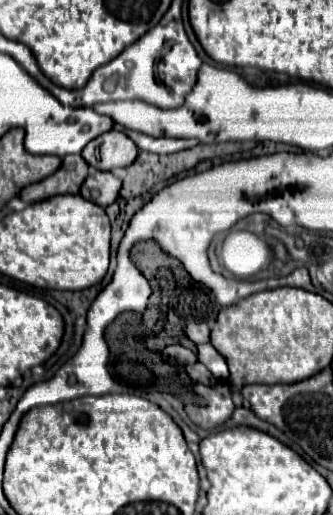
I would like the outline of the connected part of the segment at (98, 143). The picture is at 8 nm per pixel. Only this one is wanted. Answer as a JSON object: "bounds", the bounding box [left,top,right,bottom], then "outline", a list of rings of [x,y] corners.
{"bounds":[82,130,140,170],"outline":[[[110,130],[110,132],[102,134],[98,140],[94,140],[92,144],[88,144],[86,150],[82,152],[82,156],[88,160],[88,158],[92,158],[92,152],[94,152],[94,156],[98,156],[100,170],[130,166],[140,154],[138,146],[124,132],[118,132],[118,130]]]}

